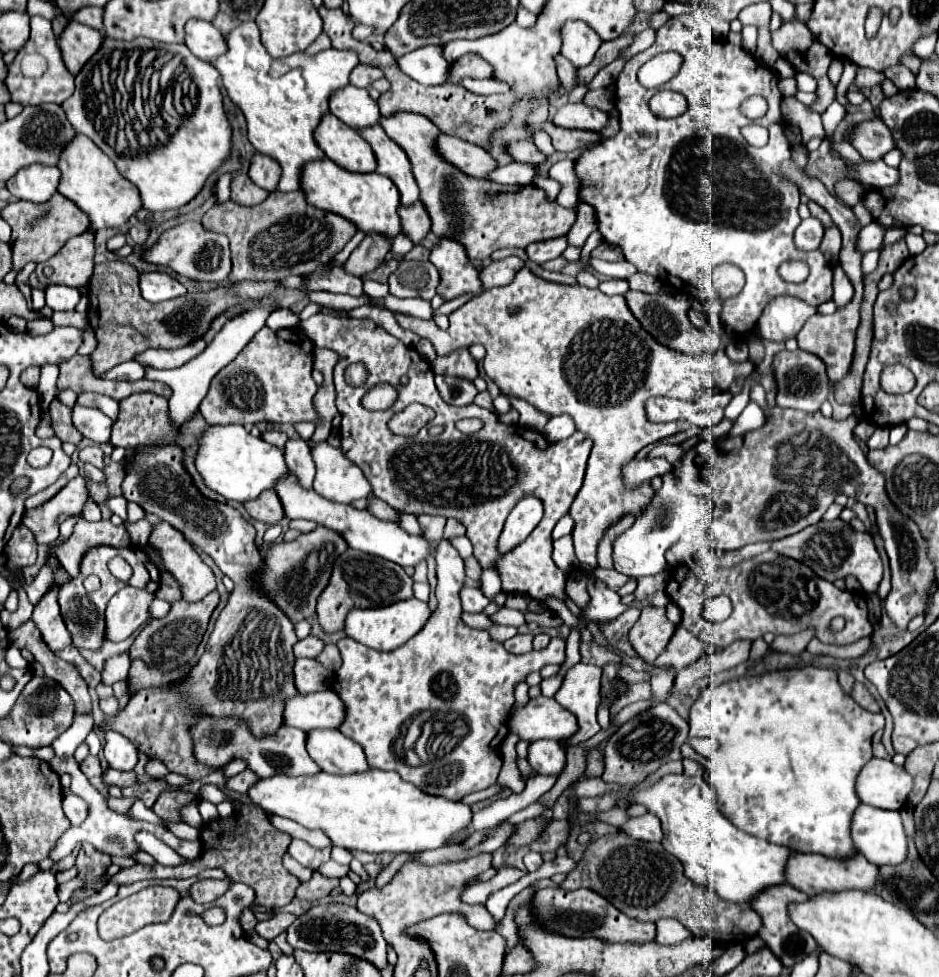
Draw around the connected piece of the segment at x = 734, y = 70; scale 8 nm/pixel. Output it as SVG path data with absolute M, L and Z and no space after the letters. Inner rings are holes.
M682 14L672 16L662 28L656 30L656 42L624 64L614 86L620 132L614 138L606 138L600 144L584 150L574 164L578 178L578 200L594 208L598 230L606 242L620 246L624 258L640 272L658 276L662 282L688 294L690 298L709 298L709 283L714 283L712 274L720 264L732 262L740 266L746 274L746 286L736 298L722 300L720 312L724 326L736 336L736 340L744 340L742 336L748 336L754 330L764 306L778 296L794 296L814 308L832 300L832 268L818 250L800 252L792 240L794 230L800 224L800 192L776 174L780 162L790 158L790 144L784 136L786 122L780 114L782 94L778 90L778 78L772 70L730 42L706 40L700 34L694 18L690 14ZM662 52L678 52L682 56L682 66L678 74L660 88L644 88L636 78L638 66ZM658 90L684 94L688 100L688 110L672 120L656 118L648 102ZM750 96L762 96L768 102L768 112L758 120L750 120L740 112L742 102ZM746 124L760 124L768 128L770 140L764 148L752 148L746 144L740 134L740 128ZM786 260L806 262L810 268L808 278L800 284L784 282L778 268Z

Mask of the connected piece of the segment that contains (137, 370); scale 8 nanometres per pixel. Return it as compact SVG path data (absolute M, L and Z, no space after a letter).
M134 360L130 362L122 362L118 366L114 366L106 378L118 378L118 380L142 380L146 378L146 370L140 364L134 364Z

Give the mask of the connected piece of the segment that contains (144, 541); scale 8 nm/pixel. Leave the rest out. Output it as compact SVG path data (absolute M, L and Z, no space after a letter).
M142 519L136 523L130 523L126 520L123 524L130 534L132 545L138 547L146 547L148 545L148 538L152 531L152 524L149 521Z

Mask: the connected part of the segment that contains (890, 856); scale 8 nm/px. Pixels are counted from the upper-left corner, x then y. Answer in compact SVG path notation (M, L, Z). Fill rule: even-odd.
M860 804L854 810L852 816L852 824L850 824L850 834L852 834L852 844L854 848L872 864L882 866L882 864L900 864L902 860L906 860L906 834L904 834L904 826L900 820L898 812L892 810L880 810L868 804Z

